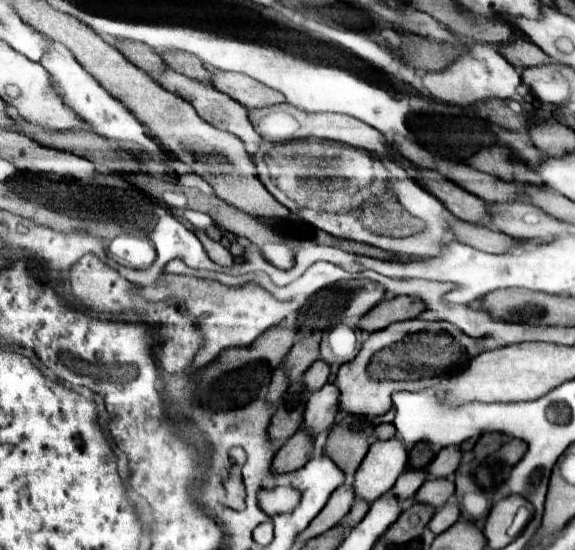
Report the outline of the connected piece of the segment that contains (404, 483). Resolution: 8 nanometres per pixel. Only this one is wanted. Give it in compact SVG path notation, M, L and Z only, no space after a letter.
M407 470L399 476L399 480L395 482L393 492L401 494L407 502L413 500L413 496L417 494L417 490L421 488L421 484L427 480L427 472L425 470Z

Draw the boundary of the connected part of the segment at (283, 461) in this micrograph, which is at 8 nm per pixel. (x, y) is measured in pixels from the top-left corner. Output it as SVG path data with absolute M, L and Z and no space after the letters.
M301 428L279 448L273 466L277 472L291 472L305 466L311 454L313 454L313 438L309 436L309 432Z

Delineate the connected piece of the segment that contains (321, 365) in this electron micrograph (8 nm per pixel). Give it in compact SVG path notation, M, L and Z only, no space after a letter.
M315 360L309 366L309 370L305 372L305 384L307 384L309 392L315 392L321 386L325 386L329 382L329 372L331 372L331 368L325 360Z

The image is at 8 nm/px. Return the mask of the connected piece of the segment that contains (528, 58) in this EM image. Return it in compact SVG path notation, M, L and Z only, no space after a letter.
M515 36L515 40L511 40L511 42L497 44L497 50L519 70L541 64L541 62L549 62L547 54L539 46L535 46L533 42L529 42L527 38L521 38L521 36Z

